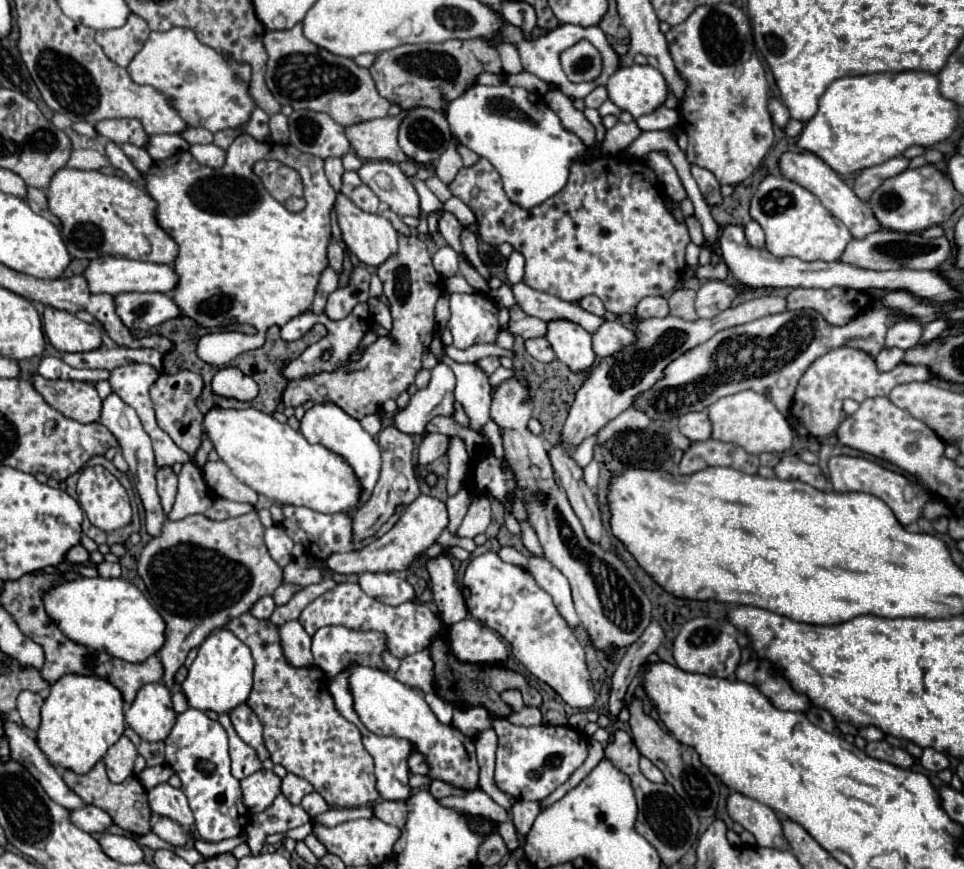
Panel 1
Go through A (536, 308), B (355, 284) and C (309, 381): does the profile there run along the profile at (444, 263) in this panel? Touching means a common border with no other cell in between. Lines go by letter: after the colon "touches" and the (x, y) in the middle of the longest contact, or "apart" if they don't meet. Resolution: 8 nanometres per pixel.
A: apart
B: apart
C: touches (435, 269)

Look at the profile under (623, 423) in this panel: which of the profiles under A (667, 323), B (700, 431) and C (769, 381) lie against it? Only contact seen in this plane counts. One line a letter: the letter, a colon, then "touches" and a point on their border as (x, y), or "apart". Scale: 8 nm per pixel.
A: touches (614, 417)
B: apart
C: touches (644, 412)

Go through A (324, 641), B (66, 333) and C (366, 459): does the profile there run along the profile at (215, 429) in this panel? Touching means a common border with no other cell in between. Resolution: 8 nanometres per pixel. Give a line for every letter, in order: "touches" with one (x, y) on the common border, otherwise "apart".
A: apart
B: apart
C: touches (341, 456)

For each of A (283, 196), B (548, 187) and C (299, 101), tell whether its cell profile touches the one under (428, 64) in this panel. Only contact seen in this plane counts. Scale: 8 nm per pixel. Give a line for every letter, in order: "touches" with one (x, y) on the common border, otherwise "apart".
A: apart
B: touches (458, 96)
C: touches (376, 87)

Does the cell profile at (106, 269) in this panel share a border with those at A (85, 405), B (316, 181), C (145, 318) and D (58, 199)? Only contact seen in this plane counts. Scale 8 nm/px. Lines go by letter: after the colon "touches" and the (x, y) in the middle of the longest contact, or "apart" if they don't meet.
A: apart
B: touches (177, 278)
C: touches (143, 292)
D: touches (130, 258)

